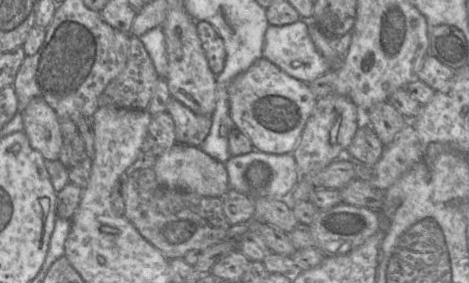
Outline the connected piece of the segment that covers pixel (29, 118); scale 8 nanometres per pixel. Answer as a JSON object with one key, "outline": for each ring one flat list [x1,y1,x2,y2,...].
{"outline":[[40,97,33,98,26,107,20,109,24,123,24,132,33,149,42,154,45,160,59,160,63,145,63,137,59,125,59,118,55,111]]}

